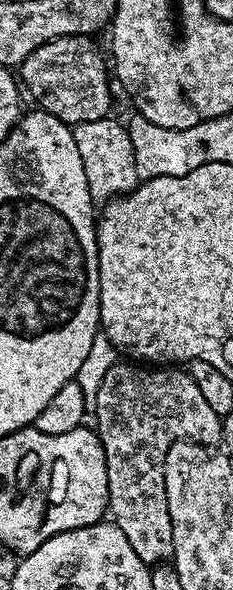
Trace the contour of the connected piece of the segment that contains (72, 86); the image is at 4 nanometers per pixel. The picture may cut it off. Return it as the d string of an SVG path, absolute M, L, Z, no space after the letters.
M86 34L61 36L57 40L49 40L49 44L41 44L41 48L37 48L37 52L29 52L29 56L25 56L22 66L17 70L22 89L26 93L28 90L32 100L35 101L32 103L38 109L57 116L57 120L67 123L72 128L85 121L101 120L112 113L111 78L107 75L108 59L105 54L105 59L103 59L102 52L95 47L95 41L94 37Z

